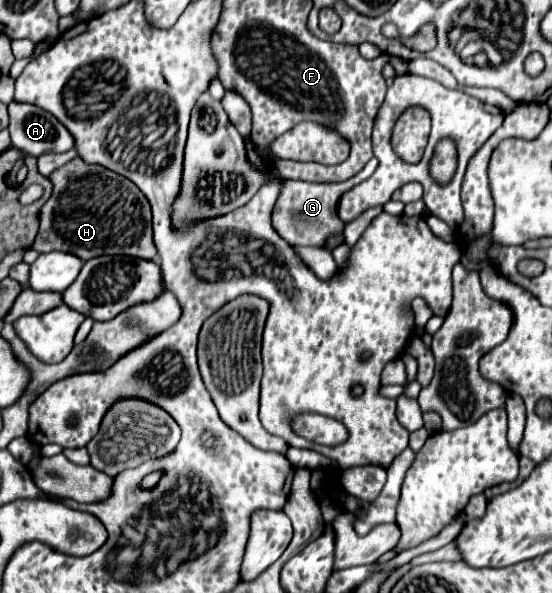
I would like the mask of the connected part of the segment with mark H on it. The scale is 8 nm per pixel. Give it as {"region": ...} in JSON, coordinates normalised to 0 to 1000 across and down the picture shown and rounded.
{"region":[[[147,265],[96,288],[89,302],[96,309],[96,329],[74,352],[74,383],[60,420],[71,427],[125,423],[150,440],[179,430],[281,437],[274,349],[245,309],[187,278],[161,278]]]}

